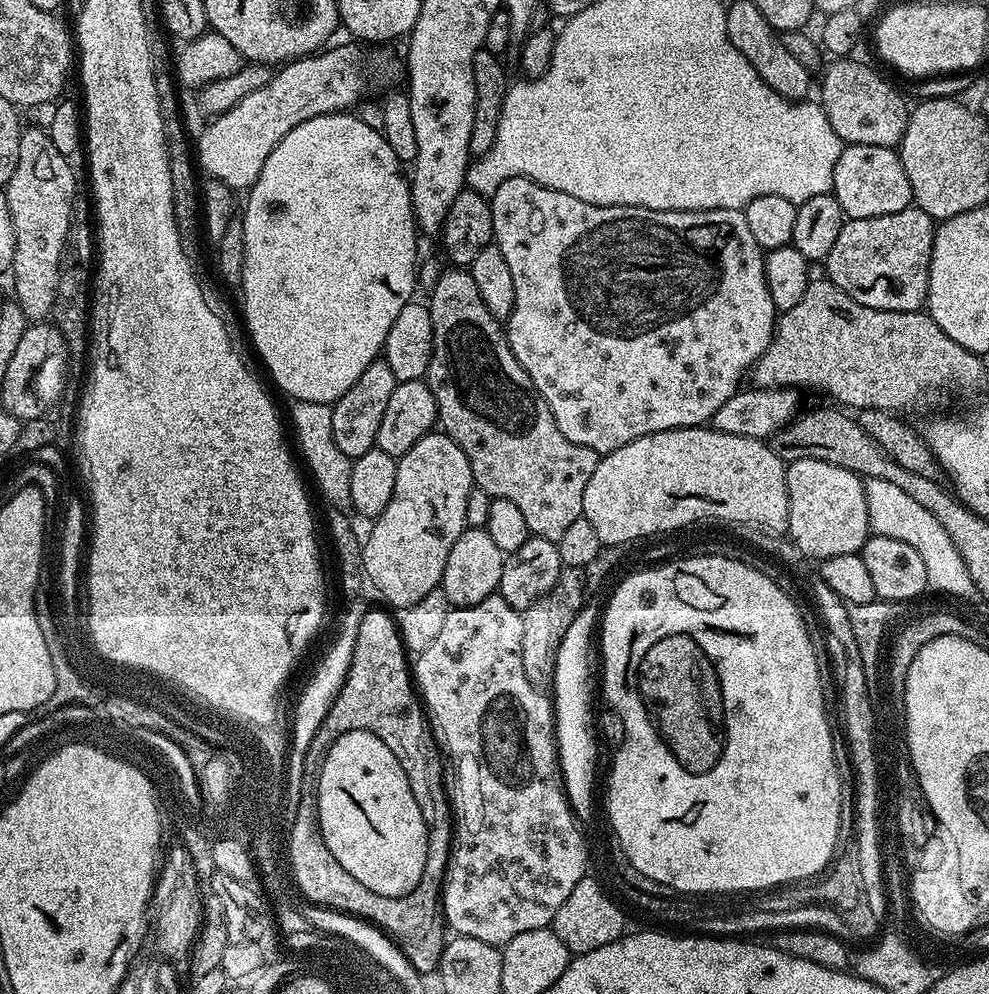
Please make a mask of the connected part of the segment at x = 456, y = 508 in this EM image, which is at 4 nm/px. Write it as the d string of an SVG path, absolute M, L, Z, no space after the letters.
M433 430L426 433L406 454L396 462L396 477L394 478L394 494L390 506L377 516L368 532L368 541L362 544L362 567L366 580L380 591L380 596L388 604L393 604L396 610L406 606L414 606L418 598L426 598L430 590L441 587L446 558L450 558L450 550L454 542L458 542L466 527L466 498L470 498L474 485L472 471L466 454L445 436L443 431Z

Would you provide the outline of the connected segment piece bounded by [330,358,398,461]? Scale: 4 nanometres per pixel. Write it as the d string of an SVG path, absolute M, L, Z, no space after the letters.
M378 358L362 370L358 382L354 382L354 386L332 405L330 430L334 434L334 443L352 461L376 447L378 426L382 426L382 414L386 414L386 405L390 403L390 394L394 394L397 383L390 366L383 358Z

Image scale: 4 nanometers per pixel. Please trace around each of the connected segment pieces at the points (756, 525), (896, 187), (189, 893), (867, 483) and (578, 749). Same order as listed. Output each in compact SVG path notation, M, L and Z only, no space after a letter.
M711 426L675 428L638 438L618 450L601 455L582 494L583 519L594 526L601 545L629 541L631 536L672 528L696 516L722 516L744 520L753 529L787 533L788 474L785 461L763 439L722 434Z
M849 144L841 147L838 166L834 166L831 193L838 198L838 206L842 206L849 220L894 214L912 204L910 178L906 178L899 151L882 146Z
M180 844L171 848L166 864L162 866L161 874L156 882L155 897L164 900L164 907L161 908L158 918L154 920L156 934L154 946L157 952L164 956L163 959L175 960L174 958L187 957L195 943L196 934L202 923L203 905L198 894L196 882L197 873L194 871L192 861Z
M883 478L864 480L864 493L868 507L868 526L877 536L898 538L898 542L906 542L906 546L914 546L926 566L928 588L936 592L949 592L952 596L964 596L973 591L972 580L963 559L960 557L949 534L929 510L910 498L901 489Z
M592 600L580 608L574 621L563 635L555 658L555 678L552 687L553 723L556 733L557 760L560 763L561 780L573 815L584 822L592 812L594 772L596 770L596 736L590 722L590 646L594 644L596 625Z

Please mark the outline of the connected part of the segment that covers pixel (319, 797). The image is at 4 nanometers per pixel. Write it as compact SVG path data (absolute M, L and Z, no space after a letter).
M350 730L346 734L342 734L338 738L338 742L334 742L334 746L329 748L327 755L318 765L318 771L320 771L320 777L316 780L314 807L320 819L320 833L330 854L334 854L334 858L338 858L338 866L342 866L342 870L346 870L349 881L356 883L357 880L365 888L365 893L373 896L386 896L392 902L411 897L415 893L418 882L422 878L422 870L426 866L428 822L425 812L419 808L418 802L414 802L414 793L410 790L410 782L406 782L406 770L402 770L402 766L398 766L398 758L394 758L390 746L386 746L386 742L382 742L382 738L378 738L366 730Z

